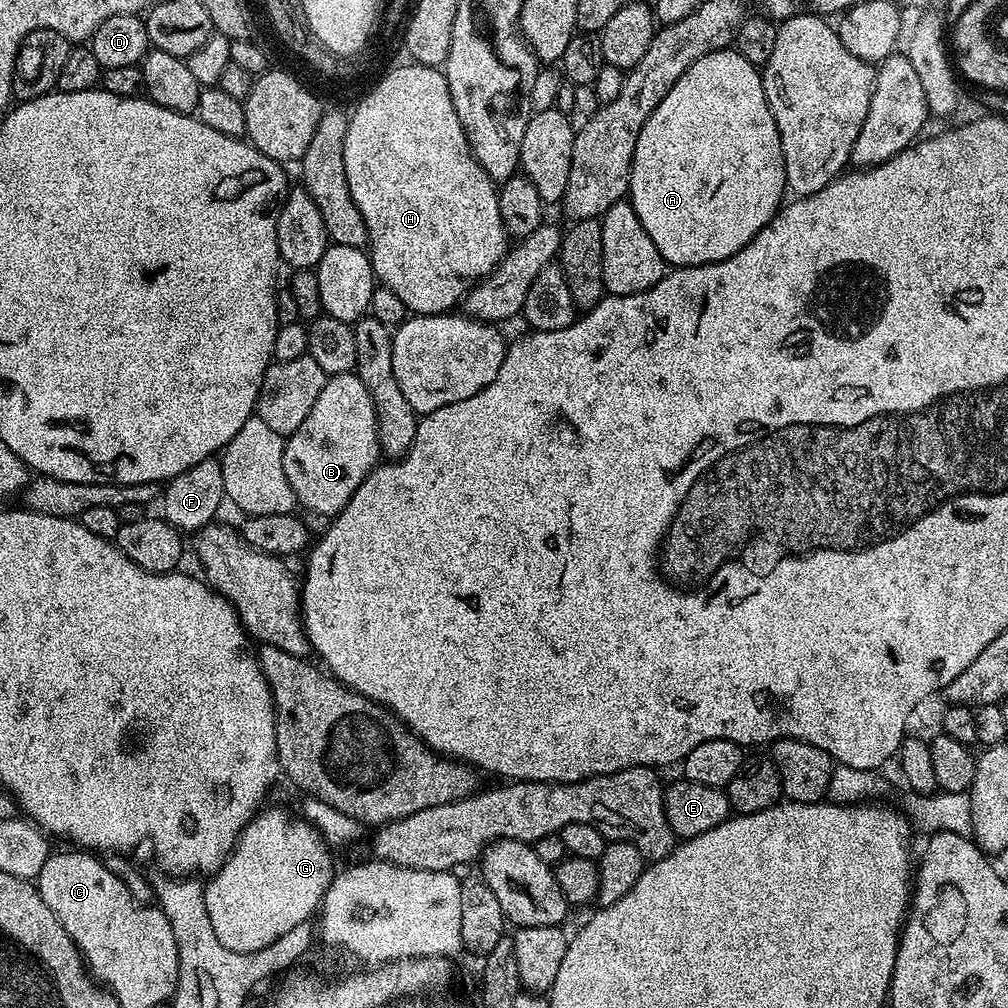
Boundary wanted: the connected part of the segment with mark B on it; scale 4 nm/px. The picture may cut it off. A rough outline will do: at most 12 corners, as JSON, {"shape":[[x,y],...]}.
{"shape":[[329,376],[284,442],[299,507],[348,505],[381,456],[372,395]]}

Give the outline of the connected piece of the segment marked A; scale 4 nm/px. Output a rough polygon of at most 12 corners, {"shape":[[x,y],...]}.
{"shape":[[698,58],[628,190],[665,265],[717,264],[786,196],[761,69]]}

